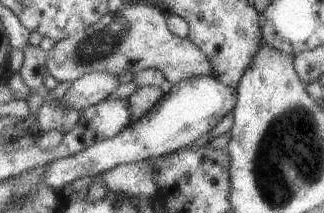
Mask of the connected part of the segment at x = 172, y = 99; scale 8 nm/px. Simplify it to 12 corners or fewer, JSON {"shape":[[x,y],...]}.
{"shape":[[214,75],[176,83],[115,137],[50,163],[62,188],[186,149],[235,109]]}

